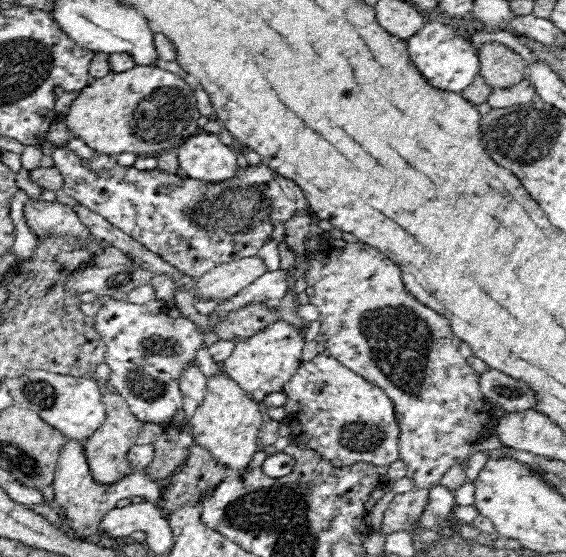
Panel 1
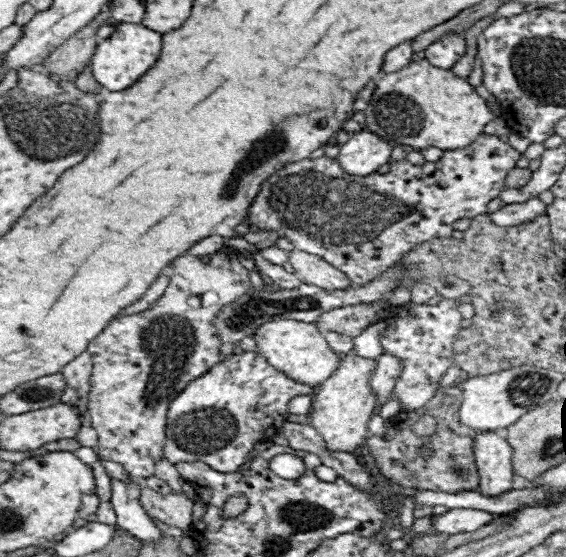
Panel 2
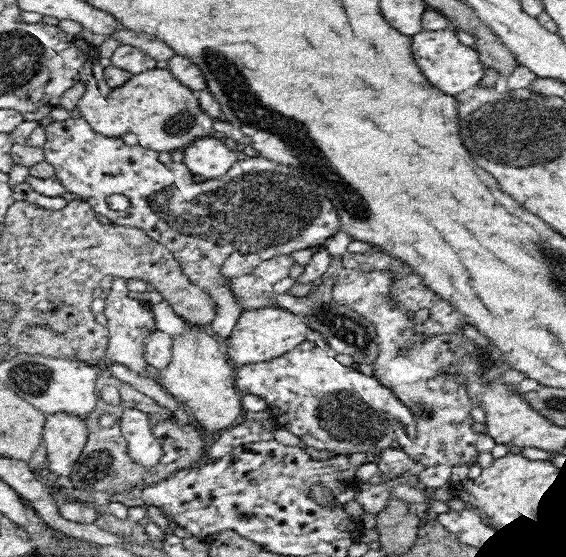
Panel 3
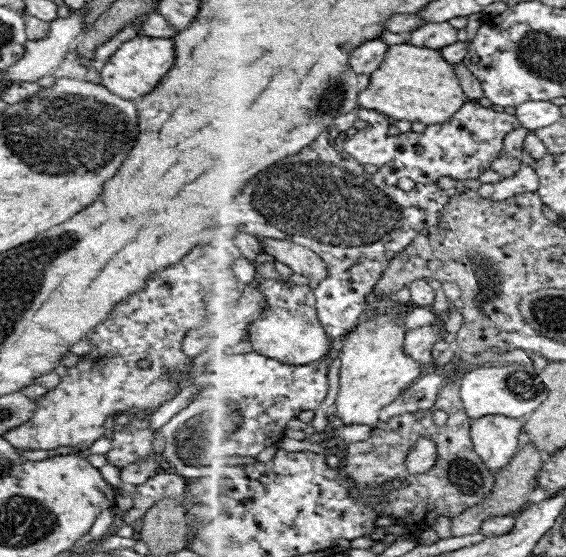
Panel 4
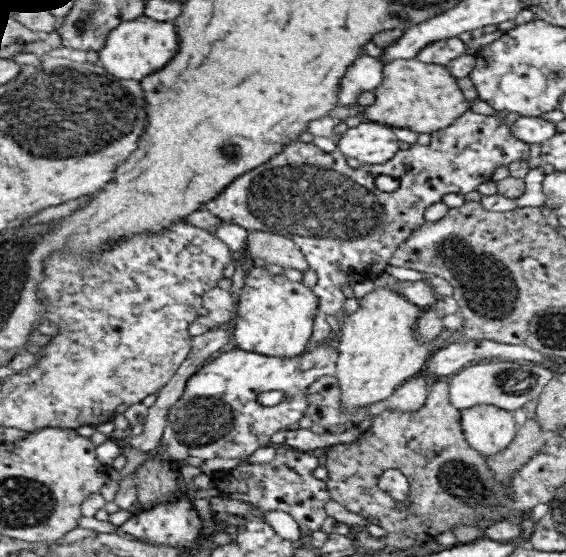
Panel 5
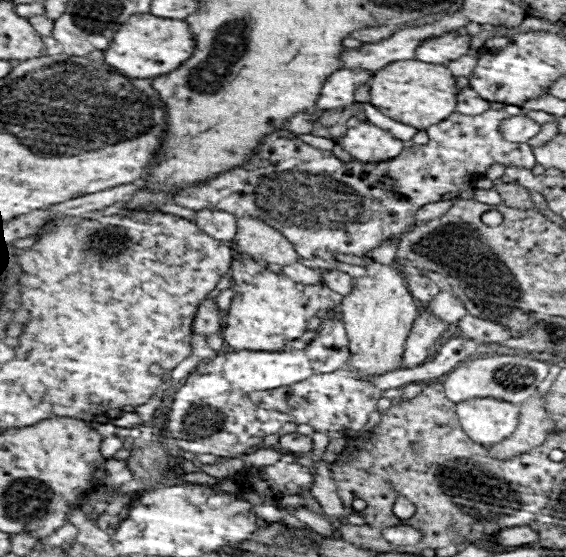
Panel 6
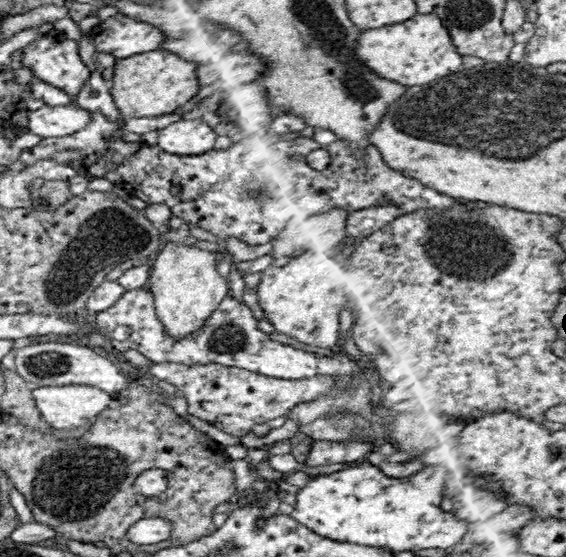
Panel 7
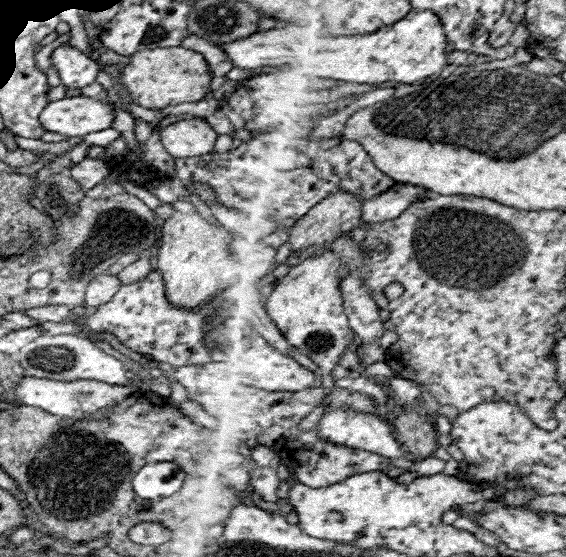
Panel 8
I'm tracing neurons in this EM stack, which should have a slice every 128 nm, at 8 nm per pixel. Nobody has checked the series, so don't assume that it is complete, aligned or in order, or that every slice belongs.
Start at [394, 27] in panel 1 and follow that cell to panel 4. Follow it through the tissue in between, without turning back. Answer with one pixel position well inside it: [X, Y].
[181, 8]

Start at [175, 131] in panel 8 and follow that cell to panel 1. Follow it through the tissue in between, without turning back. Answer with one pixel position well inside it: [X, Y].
[204, 158]

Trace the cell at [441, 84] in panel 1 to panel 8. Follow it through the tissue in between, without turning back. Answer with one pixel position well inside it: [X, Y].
[410, 49]

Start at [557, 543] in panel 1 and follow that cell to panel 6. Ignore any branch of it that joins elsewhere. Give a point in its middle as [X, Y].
[36, 476]

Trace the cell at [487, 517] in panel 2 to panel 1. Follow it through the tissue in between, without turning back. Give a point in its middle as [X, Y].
[143, 517]

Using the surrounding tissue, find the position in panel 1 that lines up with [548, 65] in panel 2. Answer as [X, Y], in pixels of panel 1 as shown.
[17, 65]

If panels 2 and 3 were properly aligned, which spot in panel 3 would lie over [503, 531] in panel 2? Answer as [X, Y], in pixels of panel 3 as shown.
[53, 523]

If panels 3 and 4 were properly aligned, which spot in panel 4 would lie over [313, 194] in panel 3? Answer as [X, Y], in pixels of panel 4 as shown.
[266, 186]

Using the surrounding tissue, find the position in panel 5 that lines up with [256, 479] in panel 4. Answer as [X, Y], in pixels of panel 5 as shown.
[251, 479]

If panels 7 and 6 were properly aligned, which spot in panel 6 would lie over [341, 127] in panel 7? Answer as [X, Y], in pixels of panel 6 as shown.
[228, 121]

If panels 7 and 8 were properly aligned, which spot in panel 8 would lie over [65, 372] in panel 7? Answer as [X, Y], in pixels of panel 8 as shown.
[71, 370]

